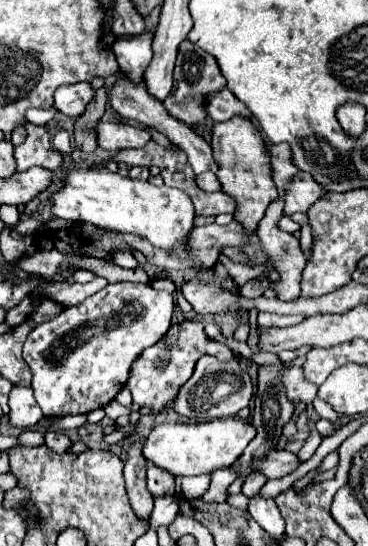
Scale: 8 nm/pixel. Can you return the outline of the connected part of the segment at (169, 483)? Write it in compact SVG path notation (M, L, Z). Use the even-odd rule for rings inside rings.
M148 464L148 490L154 496L172 496L174 494L174 476L164 468Z

